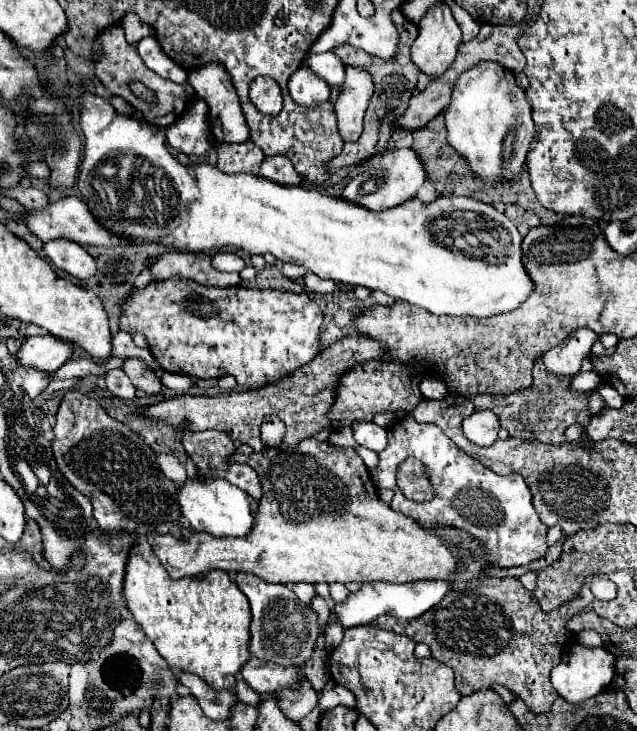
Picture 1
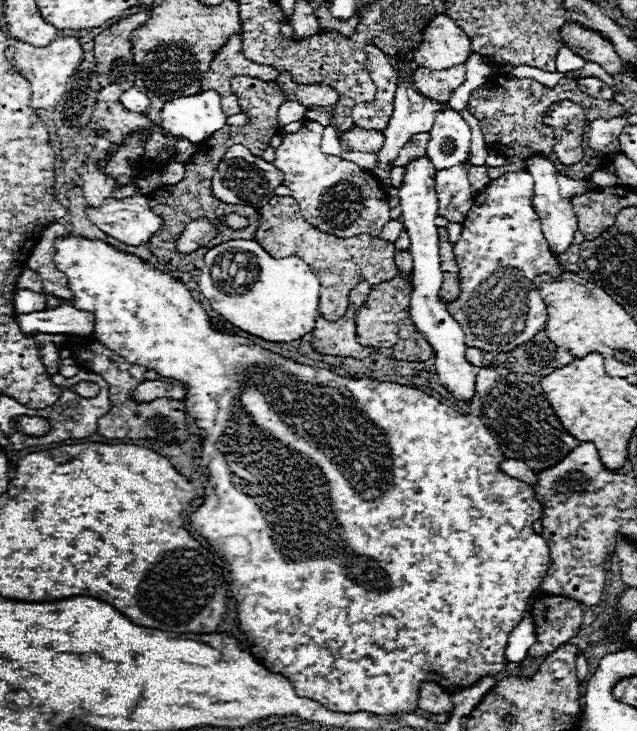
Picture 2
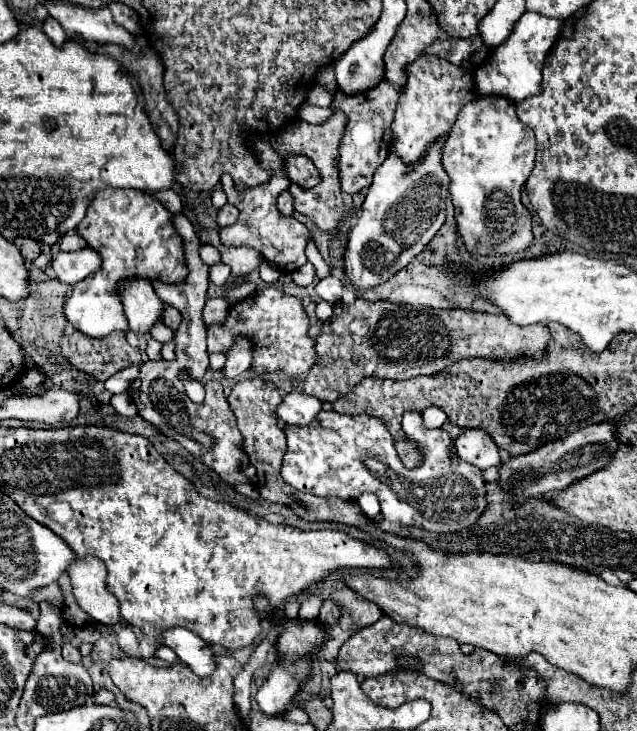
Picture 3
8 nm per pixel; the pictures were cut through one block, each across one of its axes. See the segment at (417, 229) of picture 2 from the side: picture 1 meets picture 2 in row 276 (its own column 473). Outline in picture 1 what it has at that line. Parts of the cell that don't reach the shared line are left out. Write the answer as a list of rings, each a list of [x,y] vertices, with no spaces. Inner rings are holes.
[[[482,410],[482,412],[470,414],[462,422],[462,428],[464,428],[464,434],[470,442],[474,442],[478,446],[492,446],[498,440],[500,422],[496,420],[496,416],[492,412]]]

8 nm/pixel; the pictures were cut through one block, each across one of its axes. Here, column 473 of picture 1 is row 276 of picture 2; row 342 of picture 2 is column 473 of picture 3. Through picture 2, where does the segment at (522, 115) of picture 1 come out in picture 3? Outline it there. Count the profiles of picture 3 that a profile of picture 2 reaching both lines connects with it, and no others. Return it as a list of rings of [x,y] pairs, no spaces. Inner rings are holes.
[[[480,96],[476,104],[468,104],[468,108],[460,112],[456,124],[452,126],[452,136],[448,136],[448,144],[442,148],[442,166],[450,176],[448,192],[456,208],[456,232],[462,236],[468,252],[502,256],[522,252],[532,244],[532,218],[520,202],[520,190],[534,168],[534,158],[536,138],[526,124],[520,124],[512,100],[502,96]]]

